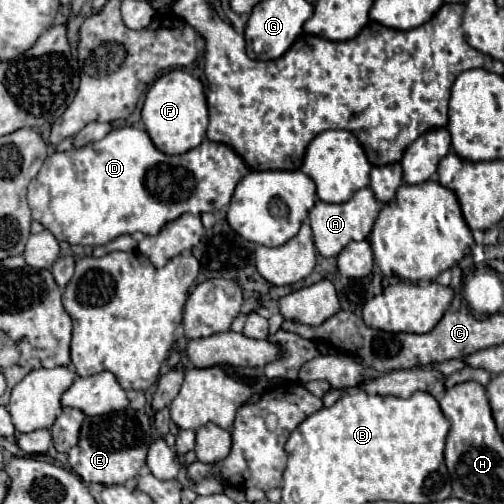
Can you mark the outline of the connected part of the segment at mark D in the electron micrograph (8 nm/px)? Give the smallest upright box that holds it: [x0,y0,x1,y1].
[28,127,248,247]

